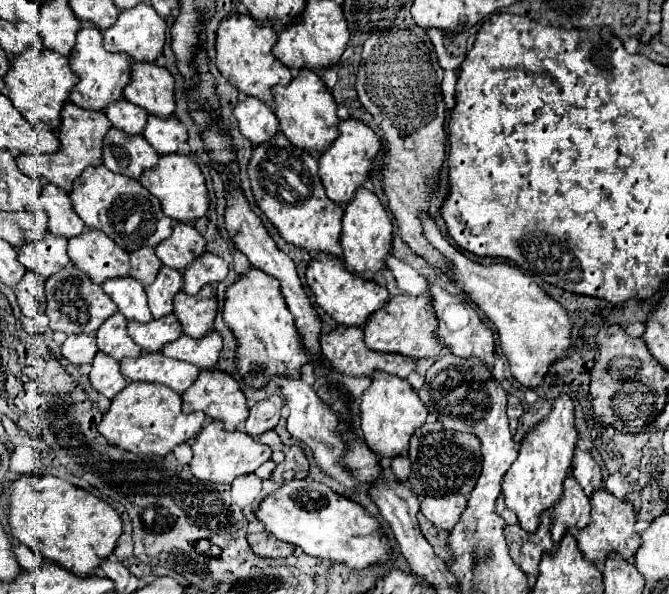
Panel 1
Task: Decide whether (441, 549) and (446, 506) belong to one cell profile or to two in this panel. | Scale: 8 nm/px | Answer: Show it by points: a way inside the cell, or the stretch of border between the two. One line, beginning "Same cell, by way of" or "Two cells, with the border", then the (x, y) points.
Two cells, with the border (419, 512), (422, 512), (422, 515), (424, 515), (424, 517), (426, 517), (428, 521), (431, 521), (439, 530), (449, 532)

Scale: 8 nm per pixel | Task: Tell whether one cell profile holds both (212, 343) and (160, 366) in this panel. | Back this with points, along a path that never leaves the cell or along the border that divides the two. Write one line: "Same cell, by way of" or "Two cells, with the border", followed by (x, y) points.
Two cells, with the border (162, 352), (166, 357), (178, 361), (185, 361), (187, 364), (196, 365), (196, 367), (198, 367), (198, 369), (201, 369), (202, 371)

